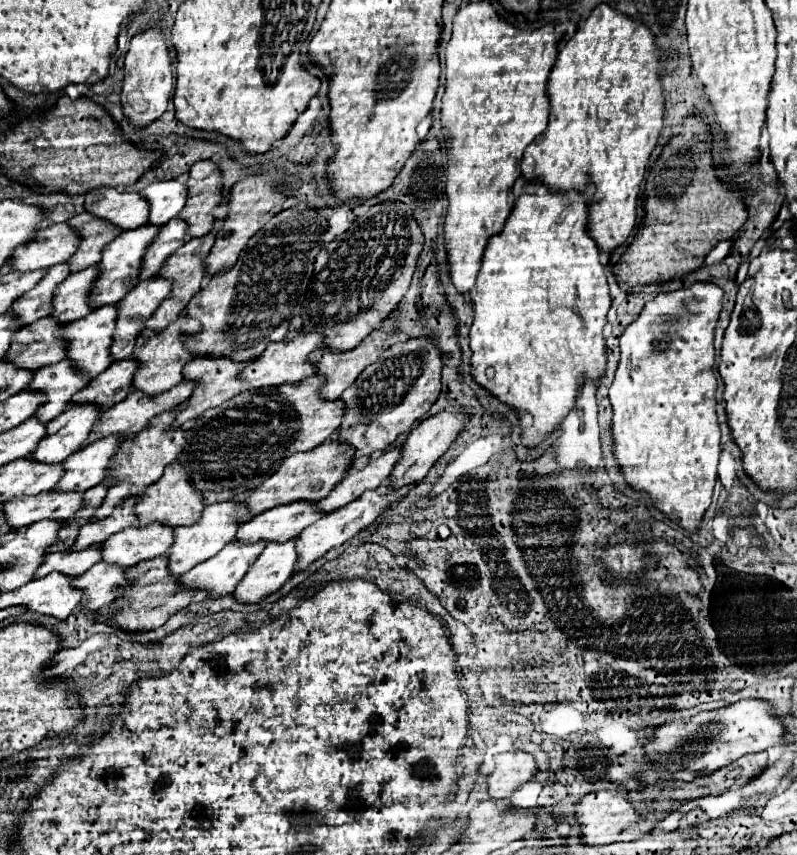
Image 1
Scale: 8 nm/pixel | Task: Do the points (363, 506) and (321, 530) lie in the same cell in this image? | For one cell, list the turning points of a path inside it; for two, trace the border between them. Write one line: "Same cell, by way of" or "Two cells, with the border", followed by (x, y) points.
Same cell, by way of (343, 520)

